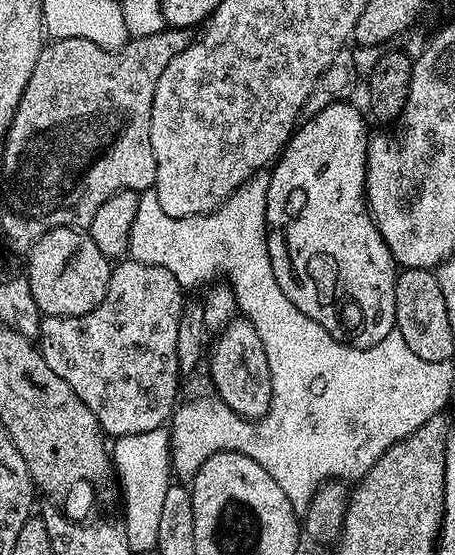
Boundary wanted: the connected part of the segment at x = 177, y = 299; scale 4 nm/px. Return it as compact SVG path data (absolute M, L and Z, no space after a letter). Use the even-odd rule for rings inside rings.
M126 258L118 262L110 273L106 296L99 306L82 316L49 316L41 321L39 346L43 361L51 365L71 389L95 413L106 436L147 433L147 429L165 427L178 406L177 386L183 382L176 357L179 321L183 304L183 288L167 269L136 263Z

